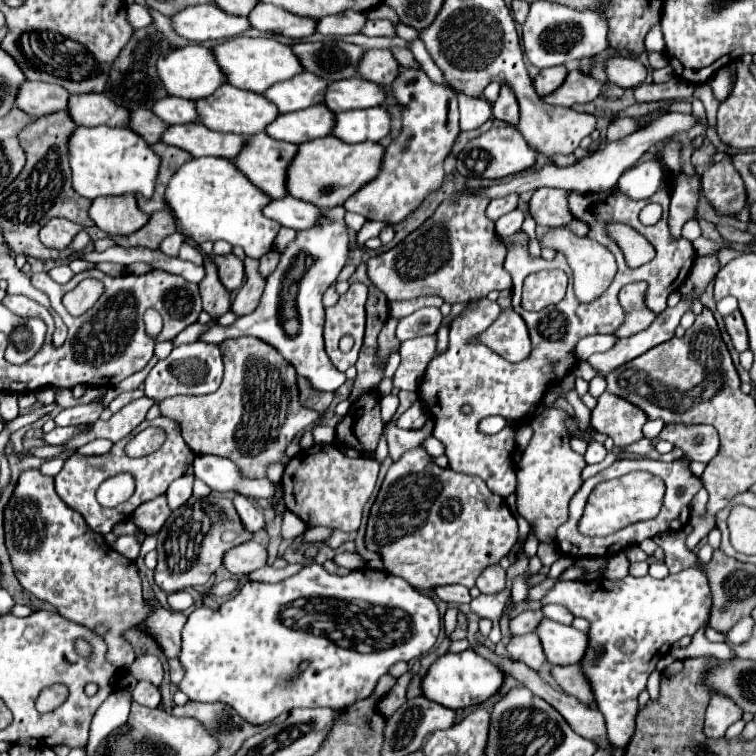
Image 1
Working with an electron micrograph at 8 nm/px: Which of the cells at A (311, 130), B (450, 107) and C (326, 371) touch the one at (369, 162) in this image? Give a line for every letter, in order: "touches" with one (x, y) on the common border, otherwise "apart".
A: touches (313, 139)
B: touches (369, 180)
C: touches (332, 207)

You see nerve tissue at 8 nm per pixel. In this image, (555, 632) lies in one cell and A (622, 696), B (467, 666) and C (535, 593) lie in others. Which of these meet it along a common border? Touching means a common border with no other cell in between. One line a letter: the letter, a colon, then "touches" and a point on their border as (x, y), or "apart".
A: touches (585, 648)
B: apart
C: apart

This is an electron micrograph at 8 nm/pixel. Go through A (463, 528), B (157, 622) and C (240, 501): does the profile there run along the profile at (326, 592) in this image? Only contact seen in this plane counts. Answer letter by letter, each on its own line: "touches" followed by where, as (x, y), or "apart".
A: touches (404, 579)
B: touches (180, 636)
C: apart

